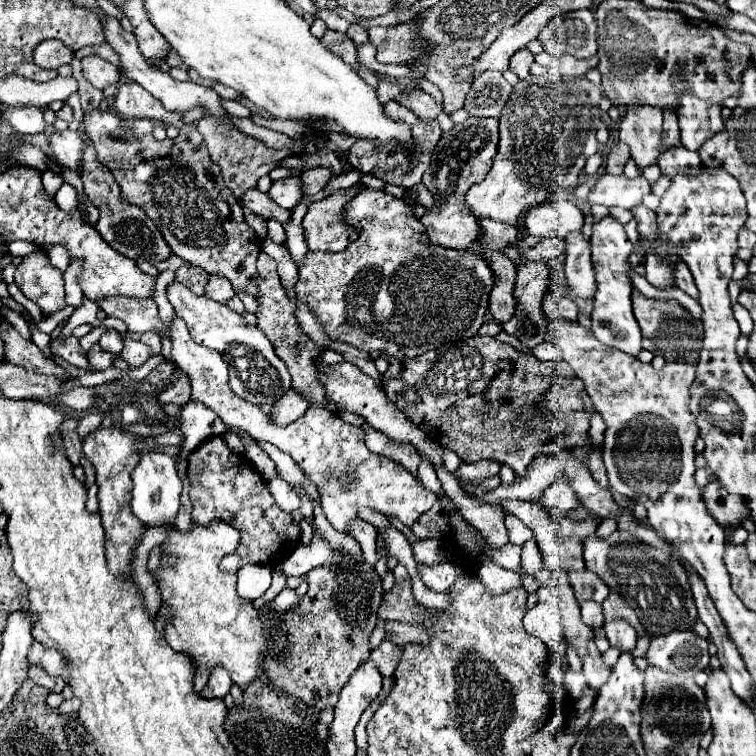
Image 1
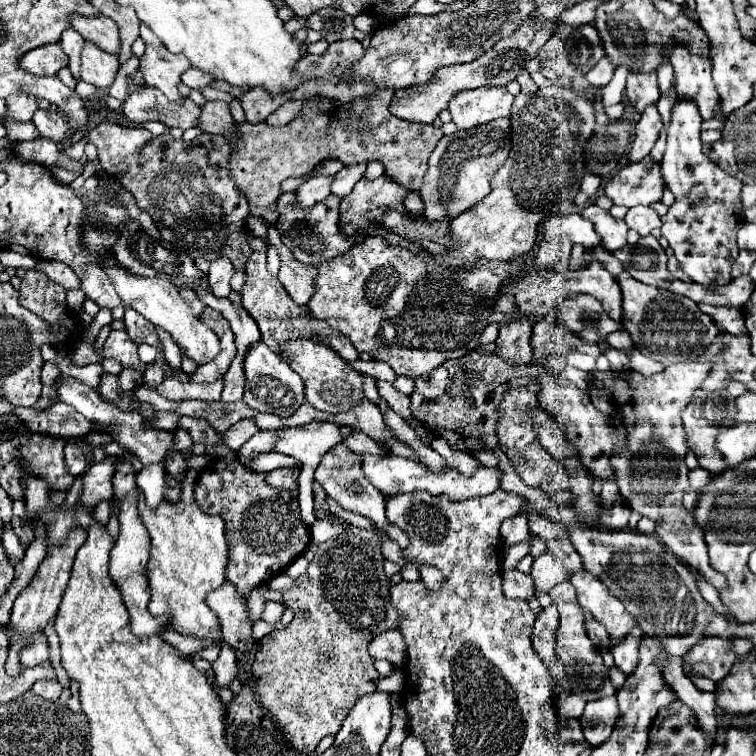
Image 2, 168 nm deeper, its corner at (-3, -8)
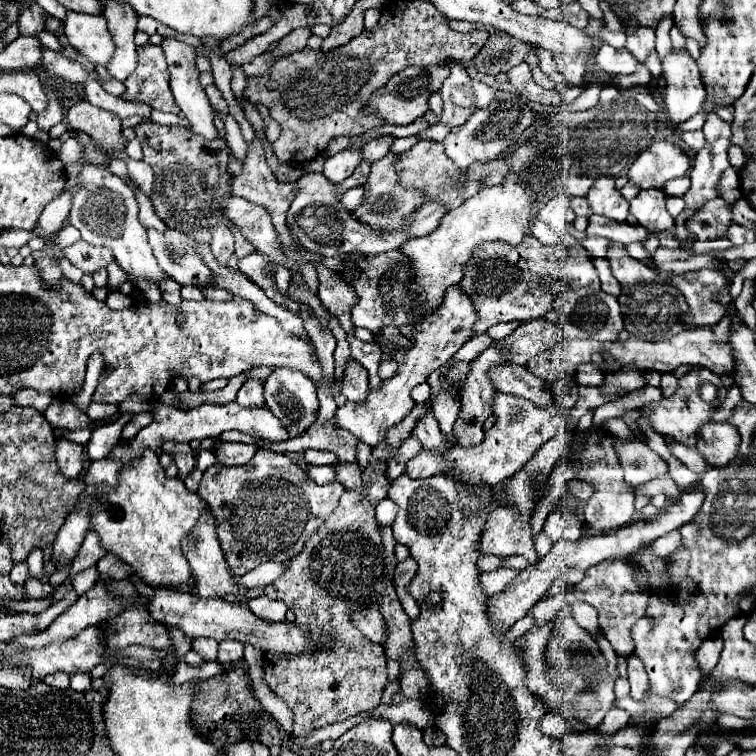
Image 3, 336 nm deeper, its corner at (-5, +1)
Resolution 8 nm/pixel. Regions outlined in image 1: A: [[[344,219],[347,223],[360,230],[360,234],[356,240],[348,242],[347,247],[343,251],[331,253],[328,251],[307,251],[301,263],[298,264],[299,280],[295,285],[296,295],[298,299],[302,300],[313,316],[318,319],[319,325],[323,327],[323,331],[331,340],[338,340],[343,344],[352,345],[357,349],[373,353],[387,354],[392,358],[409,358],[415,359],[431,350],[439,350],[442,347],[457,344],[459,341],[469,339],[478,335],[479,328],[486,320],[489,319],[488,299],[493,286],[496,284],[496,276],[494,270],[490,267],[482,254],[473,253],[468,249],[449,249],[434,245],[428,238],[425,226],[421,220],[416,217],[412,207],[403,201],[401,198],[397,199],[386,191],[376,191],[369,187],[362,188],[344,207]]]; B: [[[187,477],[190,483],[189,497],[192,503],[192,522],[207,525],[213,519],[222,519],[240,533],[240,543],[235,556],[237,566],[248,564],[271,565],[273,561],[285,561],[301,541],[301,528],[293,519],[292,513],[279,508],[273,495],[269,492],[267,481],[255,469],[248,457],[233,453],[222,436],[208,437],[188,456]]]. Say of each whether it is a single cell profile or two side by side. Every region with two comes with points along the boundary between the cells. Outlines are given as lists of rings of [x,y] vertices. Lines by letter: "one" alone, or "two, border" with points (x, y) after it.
A: one
B: one

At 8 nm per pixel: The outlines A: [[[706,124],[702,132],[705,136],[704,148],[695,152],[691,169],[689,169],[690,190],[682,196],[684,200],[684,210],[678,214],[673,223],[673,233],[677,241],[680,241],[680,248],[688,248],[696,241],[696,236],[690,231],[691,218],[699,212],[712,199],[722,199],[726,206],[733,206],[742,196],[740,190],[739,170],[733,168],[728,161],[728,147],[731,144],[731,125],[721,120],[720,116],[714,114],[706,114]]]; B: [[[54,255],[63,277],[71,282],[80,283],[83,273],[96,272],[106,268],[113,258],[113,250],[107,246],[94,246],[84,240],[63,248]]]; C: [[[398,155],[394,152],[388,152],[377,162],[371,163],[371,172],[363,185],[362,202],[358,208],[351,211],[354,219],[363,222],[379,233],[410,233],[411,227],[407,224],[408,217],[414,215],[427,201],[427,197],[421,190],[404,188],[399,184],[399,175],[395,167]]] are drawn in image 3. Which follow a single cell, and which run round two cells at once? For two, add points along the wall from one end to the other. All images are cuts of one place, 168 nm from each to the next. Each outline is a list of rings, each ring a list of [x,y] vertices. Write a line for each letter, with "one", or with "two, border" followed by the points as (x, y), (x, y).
A: two, border (729, 164), (722, 171), (716, 182), (717, 198)
B: two, border (57, 255), (66, 257), (83, 272)
C: one

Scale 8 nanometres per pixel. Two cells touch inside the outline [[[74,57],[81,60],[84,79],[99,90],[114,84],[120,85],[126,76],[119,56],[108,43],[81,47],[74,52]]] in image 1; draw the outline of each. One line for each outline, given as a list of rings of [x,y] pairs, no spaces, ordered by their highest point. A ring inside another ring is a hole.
[[[100,43],[100,45],[87,45],[86,47],[81,47],[79,51],[74,52],[74,57],[77,59],[83,59],[83,57],[89,56],[89,54],[99,55],[103,57],[103,59],[110,61],[115,64],[115,66],[122,73],[122,76],[125,78],[126,72],[121,68],[121,64],[119,62],[119,56],[113,48],[108,43]]]
[[[89,54],[81,60],[83,77],[93,87],[99,90],[105,89],[107,86],[120,85],[124,77],[115,64],[103,59],[99,55]]]

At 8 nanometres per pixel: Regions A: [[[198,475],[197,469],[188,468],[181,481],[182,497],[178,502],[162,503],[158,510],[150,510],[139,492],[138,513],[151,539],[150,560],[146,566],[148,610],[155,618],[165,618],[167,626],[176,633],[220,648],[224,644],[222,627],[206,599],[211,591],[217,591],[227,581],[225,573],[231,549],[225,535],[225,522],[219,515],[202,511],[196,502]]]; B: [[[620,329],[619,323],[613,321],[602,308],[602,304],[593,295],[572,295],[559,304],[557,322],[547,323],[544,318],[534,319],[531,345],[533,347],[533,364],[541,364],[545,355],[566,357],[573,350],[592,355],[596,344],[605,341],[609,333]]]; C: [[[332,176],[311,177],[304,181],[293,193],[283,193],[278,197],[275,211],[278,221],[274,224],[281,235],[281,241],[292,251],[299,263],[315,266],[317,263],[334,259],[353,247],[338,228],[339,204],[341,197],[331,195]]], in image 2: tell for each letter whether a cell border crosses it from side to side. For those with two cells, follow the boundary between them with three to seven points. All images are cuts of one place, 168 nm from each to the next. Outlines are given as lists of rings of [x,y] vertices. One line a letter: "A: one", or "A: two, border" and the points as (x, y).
A: one
B: two, border (557, 322), (576, 333), (595, 344)
C: two, border (294, 192), (296, 201), (305, 207), (312, 206), (330, 195)

